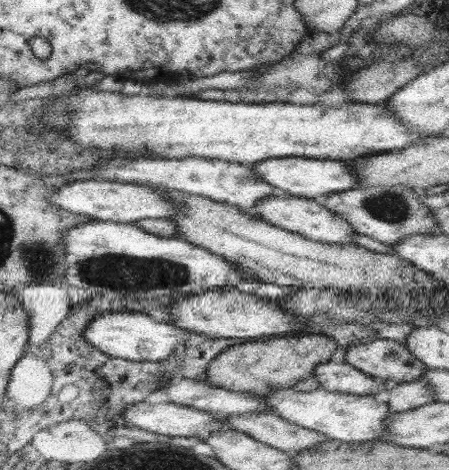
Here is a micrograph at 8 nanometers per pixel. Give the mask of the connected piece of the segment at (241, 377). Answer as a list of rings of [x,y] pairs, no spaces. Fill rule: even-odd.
[[[322,333],[288,334],[247,341],[223,350],[210,361],[206,383],[236,392],[251,392],[256,396],[290,389],[294,383],[312,377],[317,364],[330,361],[337,345],[332,337]]]

